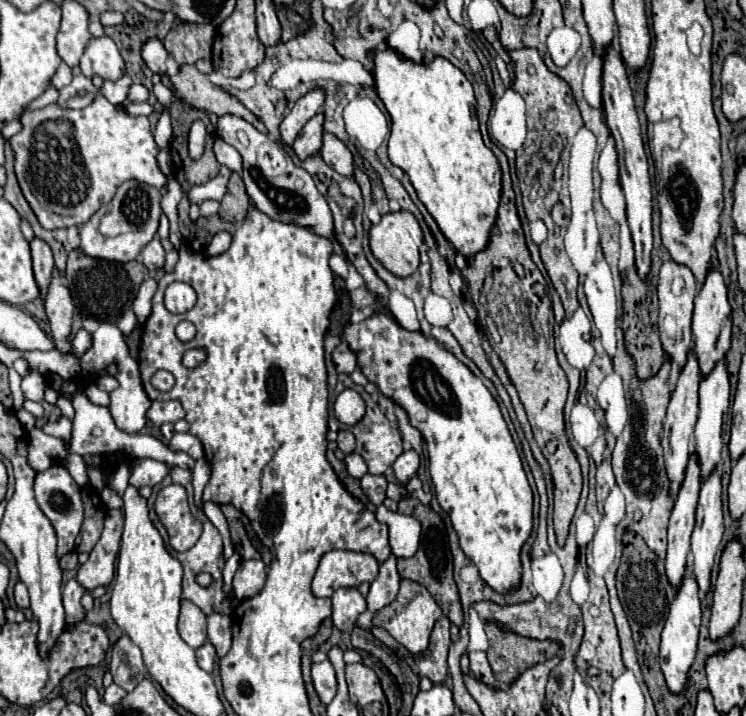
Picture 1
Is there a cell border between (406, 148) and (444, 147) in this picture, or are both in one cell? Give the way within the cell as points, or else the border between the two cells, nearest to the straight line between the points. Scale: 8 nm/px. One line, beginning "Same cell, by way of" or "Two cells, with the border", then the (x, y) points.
Same cell, by way of (417, 146)

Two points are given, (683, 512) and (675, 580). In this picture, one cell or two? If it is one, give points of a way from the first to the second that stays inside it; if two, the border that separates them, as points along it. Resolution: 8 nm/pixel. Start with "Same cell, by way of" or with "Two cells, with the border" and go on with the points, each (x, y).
Same cell, by way of (678, 546)

